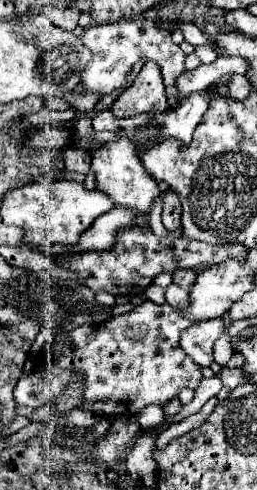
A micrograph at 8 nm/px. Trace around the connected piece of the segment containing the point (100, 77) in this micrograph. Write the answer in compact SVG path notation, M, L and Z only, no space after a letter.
M136 19L136 21L114 21L114 23L94 25L94 27L86 27L84 35L80 39L92 51L92 59L86 65L86 69L82 71L82 87L84 87L84 91L106 95L106 93L112 93L114 89L120 89L124 85L126 75L130 73L132 65L138 59L146 59L146 61L156 61L160 65L170 107L174 107L178 103L174 81L176 81L176 77L180 73L186 71L184 69L186 55L176 43L172 43L170 33L164 31L164 29L158 29L158 25L154 21Z

